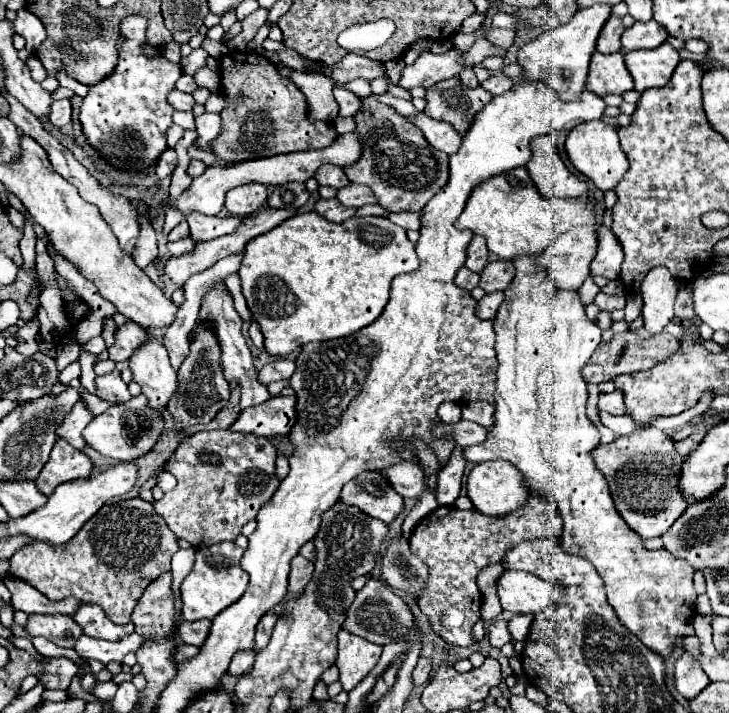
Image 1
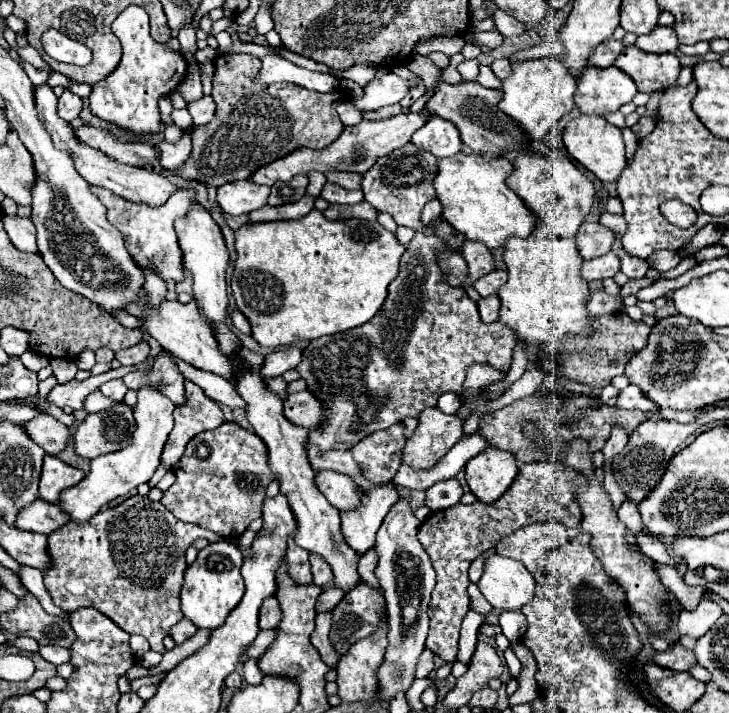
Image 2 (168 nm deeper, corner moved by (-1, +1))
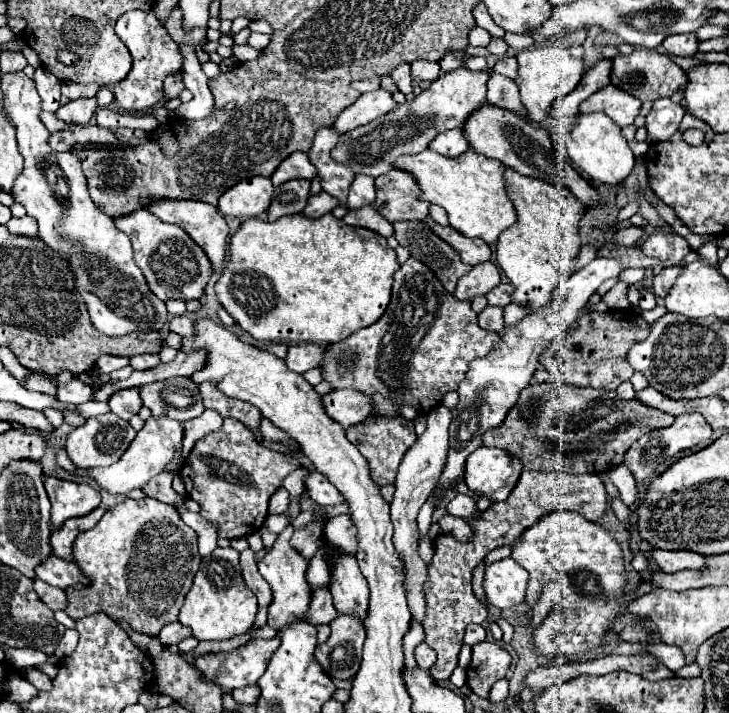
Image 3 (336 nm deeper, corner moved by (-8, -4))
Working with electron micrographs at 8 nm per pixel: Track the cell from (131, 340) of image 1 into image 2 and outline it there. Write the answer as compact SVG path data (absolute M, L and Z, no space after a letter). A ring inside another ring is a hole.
M139 342L137 346L125 348L123 352L117 352L115 358L123 364L123 366L141 366L149 356L149 344L147 342Z

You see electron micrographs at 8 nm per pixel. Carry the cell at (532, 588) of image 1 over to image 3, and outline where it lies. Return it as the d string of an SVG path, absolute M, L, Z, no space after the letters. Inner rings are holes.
M502 559L486 565L484 593L490 605L498 609L514 609L524 603L528 587L528 573L512 559Z

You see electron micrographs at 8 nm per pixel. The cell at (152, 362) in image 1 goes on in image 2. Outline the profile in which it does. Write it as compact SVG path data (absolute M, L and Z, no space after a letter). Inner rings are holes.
M141 388L137 392L137 398L139 398L139 402L133 408L135 422L137 422L137 430L133 432L133 442L119 452L93 458L89 474L79 484L75 484L73 488L67 488L61 494L59 506L71 516L71 520L87 522L111 500L129 494L143 482L149 482L153 472L157 470L163 446L167 442L169 432L173 430L175 406L171 406L171 400L167 400L165 396L159 396L159 392L155 392L155 388Z

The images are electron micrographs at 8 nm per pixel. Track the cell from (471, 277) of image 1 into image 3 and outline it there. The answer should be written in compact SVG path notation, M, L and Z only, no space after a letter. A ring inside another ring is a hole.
M400 221L394 223L394 235L400 245L410 249L412 257L426 263L446 291L454 291L458 279L466 275L472 267L462 263L458 253L444 243L440 237L436 237L426 225L418 225L412 221Z

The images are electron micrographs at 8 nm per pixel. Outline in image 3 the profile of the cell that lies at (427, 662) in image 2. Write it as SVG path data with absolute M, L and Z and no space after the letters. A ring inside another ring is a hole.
M420 643L416 647L416 661L418 661L418 667L420 669L426 669L428 671L434 665L434 661L436 661L436 653L426 643Z

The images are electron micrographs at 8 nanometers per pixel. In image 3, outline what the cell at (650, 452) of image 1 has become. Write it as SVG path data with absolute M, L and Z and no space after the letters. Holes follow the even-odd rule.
M684 413L680 417L676 417L674 425L666 427L666 429L656 429L652 433L646 433L642 435L626 453L624 457L624 465L632 471L636 483L644 483L644 481L650 481L658 475L662 475L674 461L676 461L676 455L680 457L682 453L686 453L688 449L696 447L698 443L710 439L710 425L708 421L698 415L698 413Z

